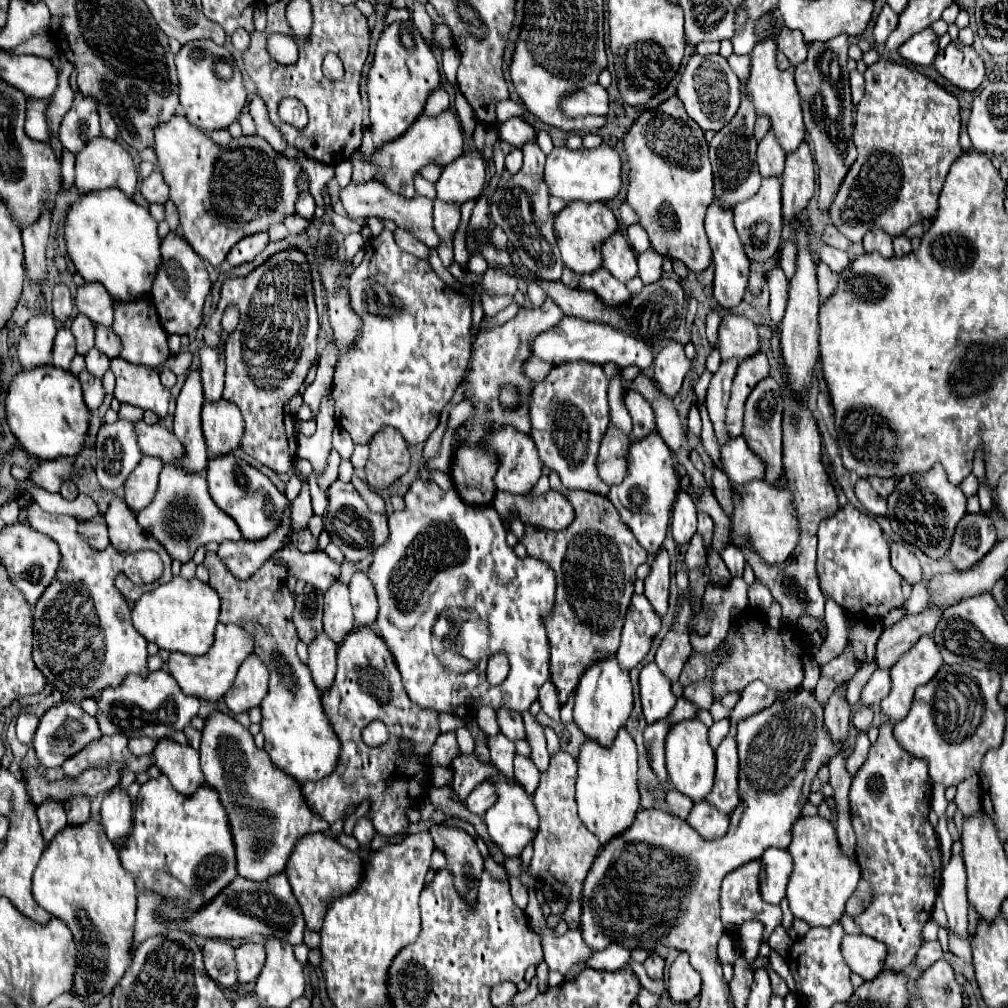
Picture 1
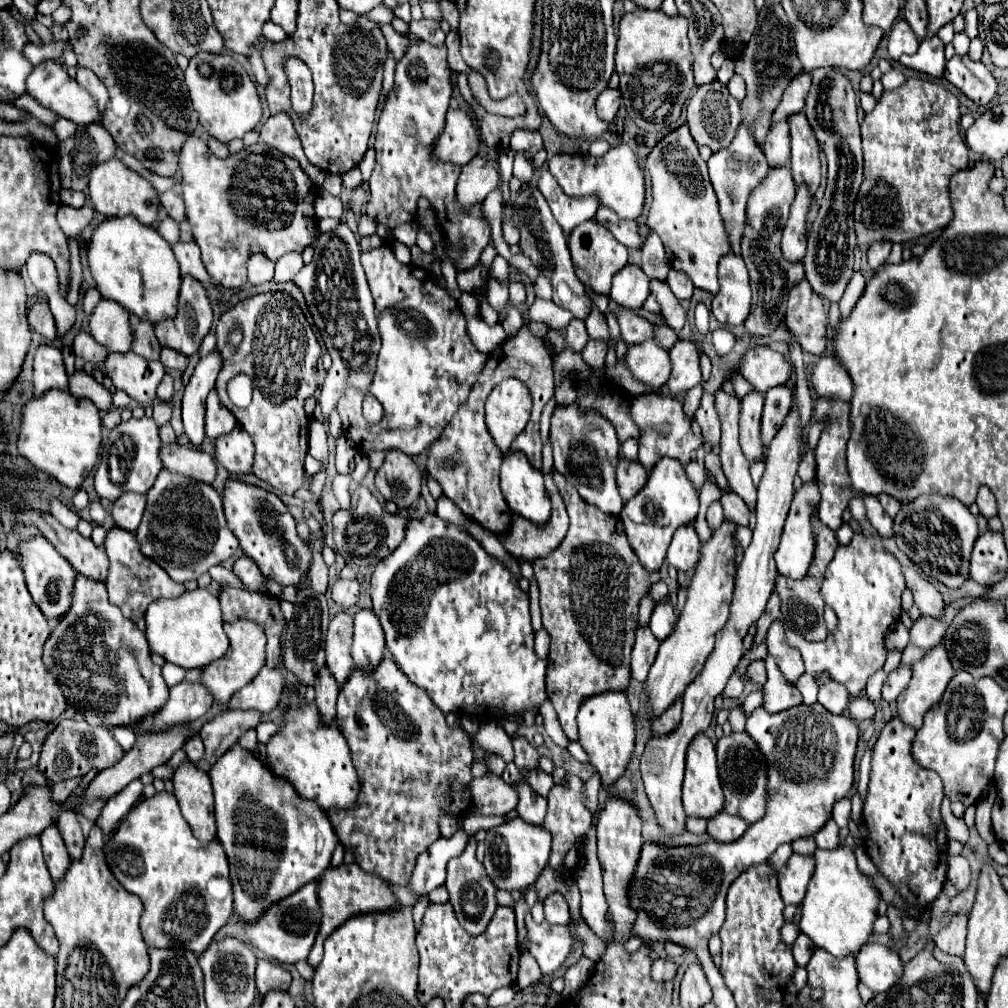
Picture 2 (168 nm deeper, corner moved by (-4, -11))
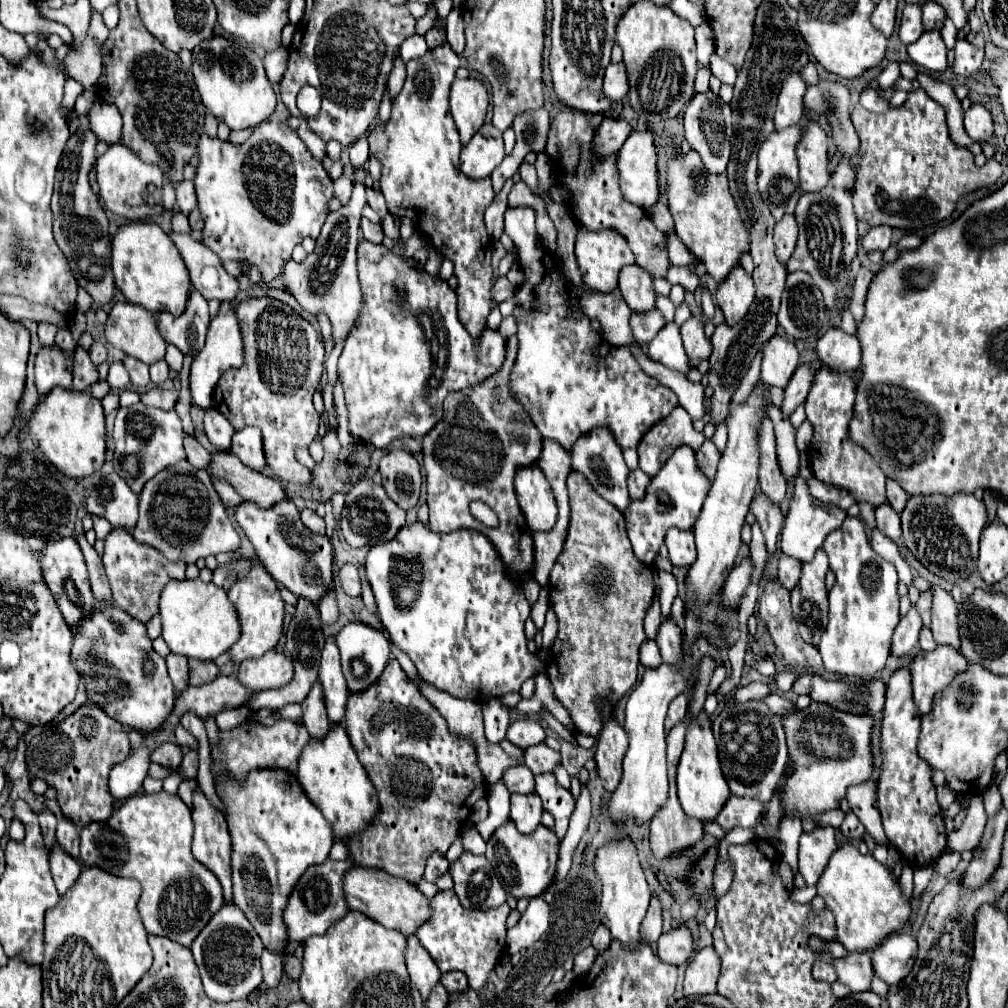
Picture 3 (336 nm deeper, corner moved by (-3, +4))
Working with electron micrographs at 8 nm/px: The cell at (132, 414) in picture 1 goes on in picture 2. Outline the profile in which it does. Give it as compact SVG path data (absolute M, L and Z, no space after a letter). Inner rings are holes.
M156 403L153 407L152 417L157 425L161 427L170 421L172 417L171 408L166 403Z

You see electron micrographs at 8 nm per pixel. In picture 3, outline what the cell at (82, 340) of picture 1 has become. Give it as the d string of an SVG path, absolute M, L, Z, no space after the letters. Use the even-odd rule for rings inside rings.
M93 342L91 350L89 350L89 356L91 356L93 364L101 364L101 362L107 360L107 350L105 350L105 346L101 342Z

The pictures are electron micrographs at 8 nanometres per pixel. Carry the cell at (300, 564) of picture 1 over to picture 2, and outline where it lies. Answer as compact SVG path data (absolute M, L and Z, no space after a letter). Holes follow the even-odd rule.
M338 579L332 587L332 599L342 609L348 609L348 607L356 605L356 601L358 601L358 581Z

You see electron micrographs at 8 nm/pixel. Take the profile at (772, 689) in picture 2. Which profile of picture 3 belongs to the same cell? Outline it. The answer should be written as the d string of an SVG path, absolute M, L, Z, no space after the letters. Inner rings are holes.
M815 674L797 678L791 692L809 694L815 702L827 702L833 704L833 708L853 714L877 714L883 710L885 700L885 686L881 680L871 680L867 684L847 684L841 680L833 682Z

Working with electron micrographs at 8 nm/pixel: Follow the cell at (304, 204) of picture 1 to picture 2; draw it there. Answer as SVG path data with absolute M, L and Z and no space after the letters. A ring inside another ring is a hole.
M322 191L316 199L316 215L322 219L322 217L334 217L334 219L342 219L342 213L344 213L344 205L340 201L340 197L336 195L330 195L326 191Z

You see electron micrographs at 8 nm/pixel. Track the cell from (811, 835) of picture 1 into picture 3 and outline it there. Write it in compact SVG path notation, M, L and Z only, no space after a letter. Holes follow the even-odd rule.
M851 842L841 844L831 854L815 888L817 896L825 900L825 908L835 916L837 942L843 944L847 952L873 950L889 934L901 928L911 914L911 904L903 900L899 884L893 882L891 872L871 854L861 854Z

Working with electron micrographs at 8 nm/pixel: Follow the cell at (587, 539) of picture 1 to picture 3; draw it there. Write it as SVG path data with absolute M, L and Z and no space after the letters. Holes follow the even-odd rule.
M571 472L567 478L567 490L571 522L563 550L549 576L549 606L557 614L559 632L547 654L547 676L557 700L569 712L575 728L583 734L597 736L601 728L601 716L597 712L595 700L607 698L615 706L617 700L637 682L639 644L645 640L643 618L655 594L655 574L651 566L635 558L625 532L623 514L605 498L601 498L583 474Z

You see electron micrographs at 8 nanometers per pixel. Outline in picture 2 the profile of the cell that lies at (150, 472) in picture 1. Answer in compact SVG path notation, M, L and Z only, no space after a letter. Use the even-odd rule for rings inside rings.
M122 493L114 501L114 505L110 509L110 517L112 517L114 527L120 527L124 531L134 533L136 527L140 525L144 507L146 507L146 495L140 495L140 493Z

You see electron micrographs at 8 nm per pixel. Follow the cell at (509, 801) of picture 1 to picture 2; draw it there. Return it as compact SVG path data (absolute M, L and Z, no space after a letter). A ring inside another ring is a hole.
M518 817L500 827L492 827L486 833L484 843L486 843L484 867L496 889L504 889L510 893L512 891L524 893L528 887L532 887L538 881L538 877L542 875L542 871L548 865L550 833L542 827L528 825L528 823L520 821Z

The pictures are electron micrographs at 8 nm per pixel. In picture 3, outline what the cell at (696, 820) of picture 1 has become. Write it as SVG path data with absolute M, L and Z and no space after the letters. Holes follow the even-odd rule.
M729 796L729 800L727 800L725 806L721 808L721 812L717 814L715 822L717 822L725 832L731 832L735 826L753 828L753 826L757 824L757 818L761 816L761 812L763 812L763 806L759 806L757 800Z

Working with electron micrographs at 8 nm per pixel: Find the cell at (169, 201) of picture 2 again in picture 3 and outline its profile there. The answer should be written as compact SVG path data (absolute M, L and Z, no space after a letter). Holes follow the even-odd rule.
M191 180L179 182L179 186L177 186L177 206L179 206L179 210L183 214L189 214L197 206L195 188L193 188L193 182Z

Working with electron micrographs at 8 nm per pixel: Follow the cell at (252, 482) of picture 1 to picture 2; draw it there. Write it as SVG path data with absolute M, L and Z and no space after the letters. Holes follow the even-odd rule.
M228 481L222 501L228 527L240 541L242 551L260 567L264 577L280 583L282 587L300 587L302 579L310 573L312 549L298 537L296 521L278 495L248 483Z

